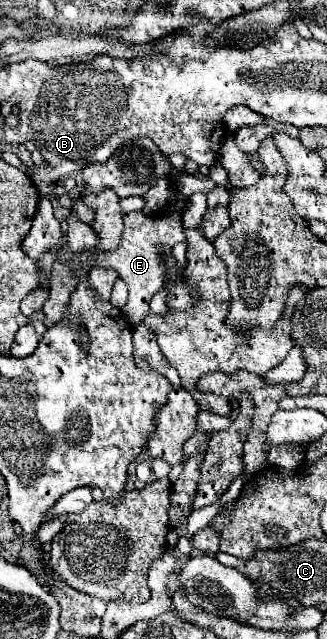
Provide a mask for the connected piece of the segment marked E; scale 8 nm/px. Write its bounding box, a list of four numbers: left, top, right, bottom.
[83,211,185,327]

